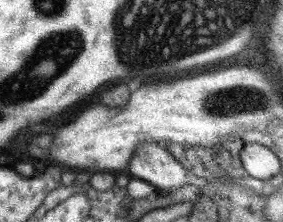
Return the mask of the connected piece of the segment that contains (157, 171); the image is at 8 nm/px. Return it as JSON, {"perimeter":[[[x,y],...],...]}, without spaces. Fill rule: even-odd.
{"perimeter":[[[161,142],[139,143],[128,162],[128,174],[140,178],[159,190],[178,190],[193,182],[190,172],[177,161]]]}

